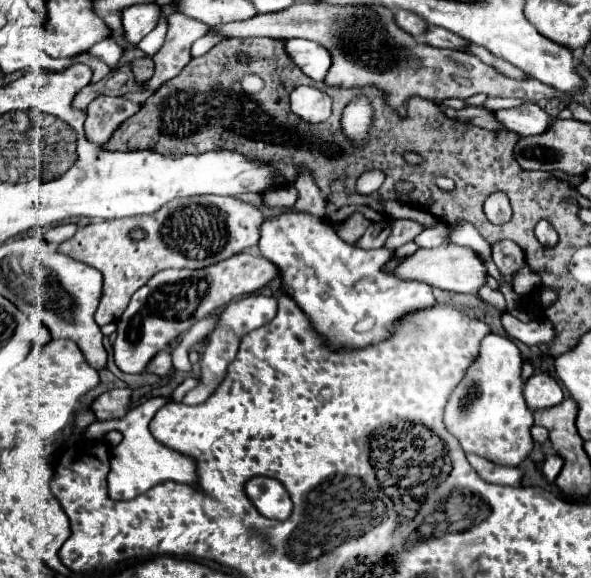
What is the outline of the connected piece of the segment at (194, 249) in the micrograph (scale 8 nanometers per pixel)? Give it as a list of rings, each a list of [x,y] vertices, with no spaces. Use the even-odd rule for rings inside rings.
[[[193,195],[193,197],[177,197],[169,203],[165,203],[159,211],[149,213],[149,215],[133,215],[133,217],[123,217],[123,219],[103,219],[89,223],[85,227],[79,227],[79,231],[63,241],[57,251],[83,261],[103,273],[103,293],[101,293],[101,303],[95,315],[95,321],[99,325],[113,323],[121,317],[125,307],[129,305],[131,295],[143,287],[157,271],[169,269],[169,267],[187,267],[187,269],[201,269],[213,263],[219,263],[221,259],[229,259],[229,255],[235,255],[237,251],[247,251],[257,245],[259,241],[259,225],[265,219],[263,209],[259,205],[241,201],[237,197],[221,197],[221,195]],[[141,227],[147,237],[141,241],[133,241],[129,237],[131,229]]]

